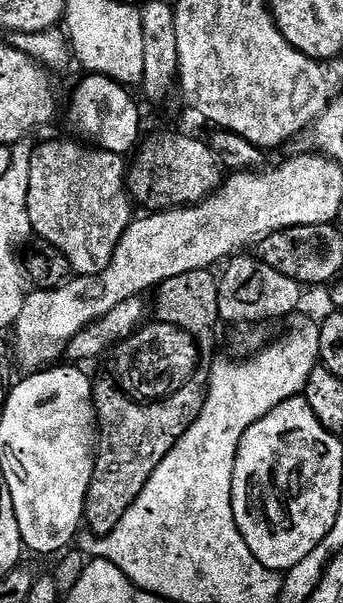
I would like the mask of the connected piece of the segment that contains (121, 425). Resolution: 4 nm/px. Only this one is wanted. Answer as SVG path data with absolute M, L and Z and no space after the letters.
M98 383L93 389L95 420L99 425L99 439L95 444L93 477L85 499L84 527L100 538L110 536L119 526L123 514L143 494L151 474L163 462L163 458L177 444L178 438L190 426L189 404L200 405L203 392L194 386L186 386L180 392L160 402L136 402L132 404L120 387Z

